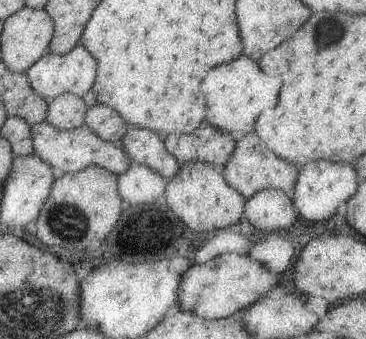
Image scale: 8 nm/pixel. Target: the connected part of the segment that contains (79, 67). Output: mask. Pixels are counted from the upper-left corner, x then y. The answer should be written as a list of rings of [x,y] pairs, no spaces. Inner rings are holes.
[[[77,44],[70,53],[64,55],[46,52],[26,73],[33,85],[33,90],[36,90],[43,100],[49,102],[60,94],[67,93],[81,97],[89,88],[92,88],[93,78],[96,77],[95,68],[98,68],[95,59],[86,47]]]

